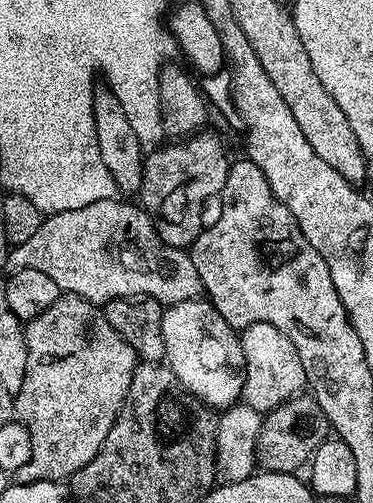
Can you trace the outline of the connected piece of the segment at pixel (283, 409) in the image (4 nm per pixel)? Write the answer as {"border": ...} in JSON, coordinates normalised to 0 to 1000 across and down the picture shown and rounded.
{"border":[[[810,781],[791,791],[772,793],[759,805],[713,819],[700,835],[694,869],[686,873],[686,905],[692,926],[702,934],[727,938],[759,938],[788,942],[802,936],[802,928],[820,926],[839,907],[839,897],[855,883],[871,879],[885,863],[887,851],[874,837],[874,825],[831,783]]]}

